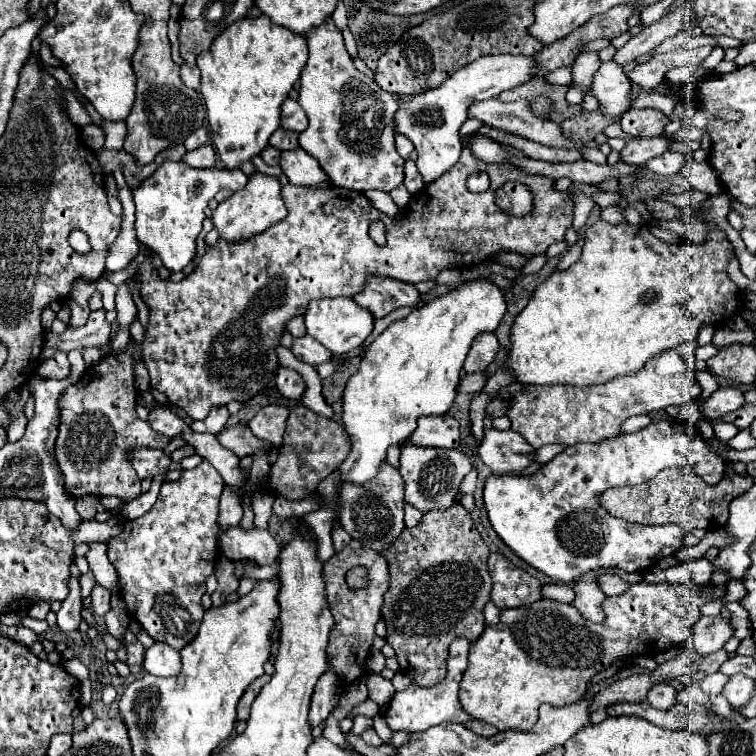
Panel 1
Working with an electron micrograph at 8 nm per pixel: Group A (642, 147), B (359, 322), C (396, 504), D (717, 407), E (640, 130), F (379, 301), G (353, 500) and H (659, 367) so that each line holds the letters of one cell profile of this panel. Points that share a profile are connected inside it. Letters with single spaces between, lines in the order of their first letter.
A
B
C G
D
E
F
H

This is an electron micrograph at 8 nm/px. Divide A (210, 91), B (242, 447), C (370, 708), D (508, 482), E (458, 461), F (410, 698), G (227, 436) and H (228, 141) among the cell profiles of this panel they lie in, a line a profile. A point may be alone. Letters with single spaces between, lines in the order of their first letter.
A H
B G
C
D
E
F

